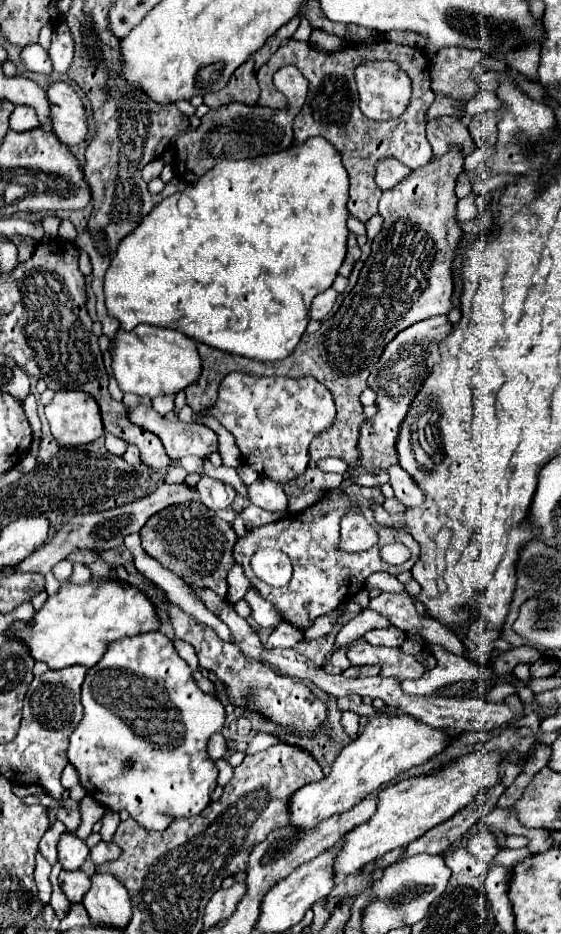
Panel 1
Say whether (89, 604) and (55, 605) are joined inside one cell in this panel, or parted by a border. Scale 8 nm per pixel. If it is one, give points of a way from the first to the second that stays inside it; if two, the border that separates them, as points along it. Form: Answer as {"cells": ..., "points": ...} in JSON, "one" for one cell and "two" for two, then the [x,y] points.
{"cells":"one","points":[[72,609]]}

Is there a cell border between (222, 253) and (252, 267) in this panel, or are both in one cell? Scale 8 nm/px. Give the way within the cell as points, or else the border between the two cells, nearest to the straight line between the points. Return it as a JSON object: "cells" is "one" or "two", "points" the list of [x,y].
{"cells":"one","points":[[240,257]]}

